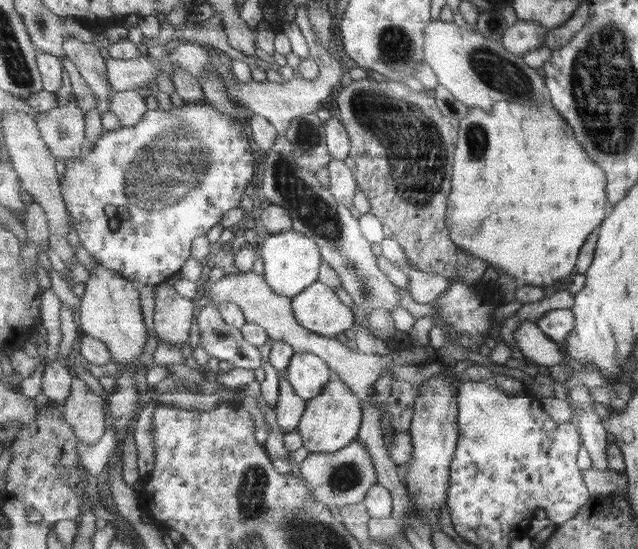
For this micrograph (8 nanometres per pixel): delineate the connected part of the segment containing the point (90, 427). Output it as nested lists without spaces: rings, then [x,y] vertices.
[[[75,378],[71,386],[71,395],[68,397],[63,418],[68,425],[73,427],[74,435],[80,442],[86,445],[98,445],[100,439],[106,434],[106,411],[104,410],[107,400],[102,395],[96,395],[86,381]]]

